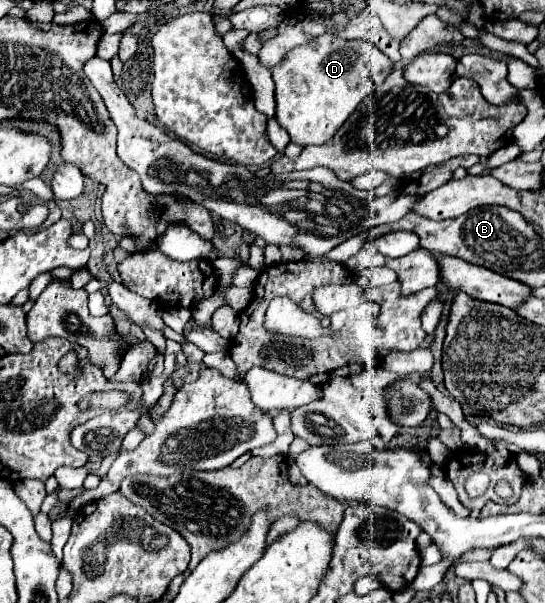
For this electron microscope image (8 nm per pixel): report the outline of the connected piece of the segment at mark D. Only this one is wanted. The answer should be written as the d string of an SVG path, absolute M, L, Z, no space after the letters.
M337 35L315 37L309 45L297 47L273 67L277 121L297 145L323 145L347 121L355 107L393 71L393 61L367 41L347 41Z

